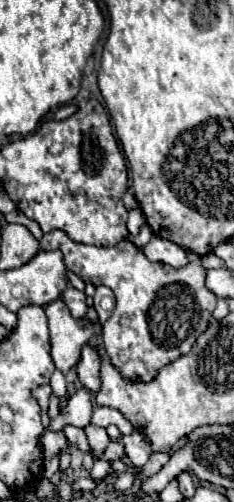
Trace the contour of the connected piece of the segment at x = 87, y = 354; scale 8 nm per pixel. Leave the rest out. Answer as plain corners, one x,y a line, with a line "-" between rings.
92,347
82,349
82,359
80,359
76,371
78,371
80,383
88,391
92,391
92,393
100,391
100,387
102,387
102,381
100,381
100,355

